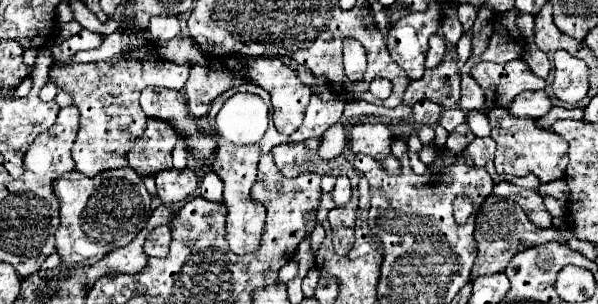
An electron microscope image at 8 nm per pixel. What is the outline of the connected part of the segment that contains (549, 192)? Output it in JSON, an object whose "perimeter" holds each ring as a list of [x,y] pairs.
{"perimeter":[[[564,178],[554,180],[554,182],[540,184],[538,194],[540,194],[540,196],[552,196],[552,198],[558,198],[558,200],[568,200],[568,198],[570,198],[570,190],[568,190]]]}

